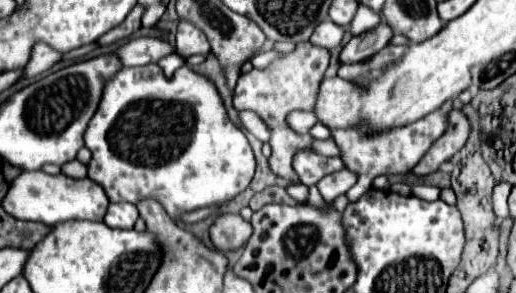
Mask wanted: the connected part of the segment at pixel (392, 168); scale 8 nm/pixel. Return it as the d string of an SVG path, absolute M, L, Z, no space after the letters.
M451 100L447 104L441 106L441 110L435 110L431 114L425 116L425 120L417 120L405 128L395 128L389 132L381 132L381 134L373 134L373 136L365 136L357 130L333 130L333 140L341 150L341 160L345 164L347 170L357 174L357 182L355 186L347 192L349 200L359 200L365 190L371 188L371 182L377 176L389 176L389 174L405 174L409 172L417 160L421 160L421 156L425 156L425 152L429 150L429 146L441 136L441 132L445 132L447 128L447 118L445 114L451 110Z

